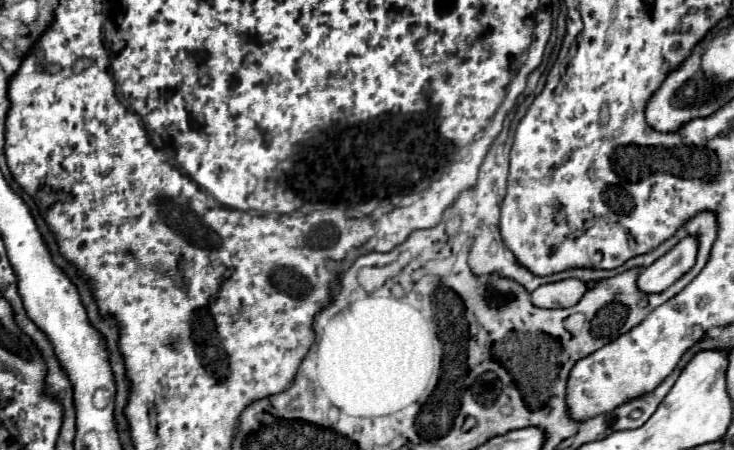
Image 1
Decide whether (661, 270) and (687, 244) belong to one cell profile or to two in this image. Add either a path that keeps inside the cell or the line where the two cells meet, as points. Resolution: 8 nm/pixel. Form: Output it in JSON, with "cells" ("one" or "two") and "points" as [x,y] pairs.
{"cells":"one","points":[[676,253]]}

